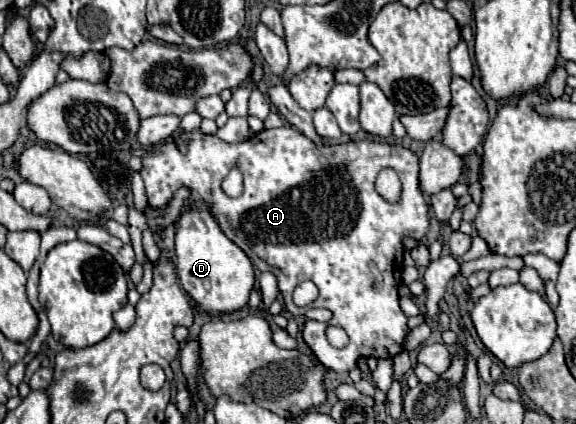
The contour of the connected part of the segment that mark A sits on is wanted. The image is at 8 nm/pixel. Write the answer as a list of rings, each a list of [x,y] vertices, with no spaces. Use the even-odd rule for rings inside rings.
[[[282,126],[276,130],[262,130],[254,134],[246,142],[240,144],[226,144],[216,136],[204,134],[200,128],[194,132],[178,132],[174,142],[164,142],[150,150],[136,148],[132,156],[142,158],[142,180],[148,194],[148,204],[152,208],[162,208],[174,196],[180,186],[192,188],[188,200],[192,202],[208,202],[212,204],[212,212],[220,226],[228,224],[234,232],[246,238],[248,246],[270,266],[280,270],[278,286],[284,296],[284,304],[290,314],[300,316],[300,310],[292,302],[292,292],[296,284],[302,280],[312,280],[320,296],[312,304],[314,308],[328,308],[332,318],[328,326],[340,326],[346,330],[350,344],[342,350],[330,346],[326,334],[322,330],[320,346],[312,346],[316,358],[334,372],[348,372],[356,366],[358,358],[394,358],[404,350],[404,340],[410,332],[408,318],[398,306],[398,288],[402,284],[402,254],[404,254],[404,236],[414,240],[422,240],[428,234],[428,204],[420,192],[418,184],[418,156],[408,148],[376,142],[376,140],[362,140],[362,142],[348,142],[348,144],[314,144],[308,140],[300,130],[292,126]],[[180,142],[188,142],[188,150],[182,154],[178,150]],[[230,168],[238,168],[244,176],[244,192],[238,198],[230,198],[222,192],[220,184],[226,178]],[[392,168],[402,182],[400,200],[396,204],[384,200],[376,188],[376,176],[380,170]]]

